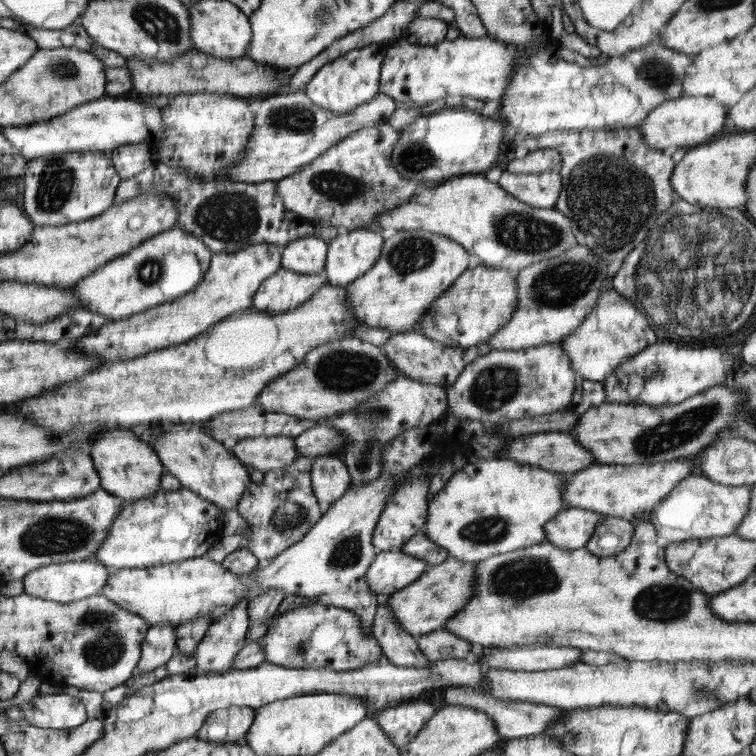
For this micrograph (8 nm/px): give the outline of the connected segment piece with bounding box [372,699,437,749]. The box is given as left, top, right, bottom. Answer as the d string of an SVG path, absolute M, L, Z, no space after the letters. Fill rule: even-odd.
M416 699L405 704L373 712L373 717L392 740L402 749L419 735L420 729L435 716L436 708Z

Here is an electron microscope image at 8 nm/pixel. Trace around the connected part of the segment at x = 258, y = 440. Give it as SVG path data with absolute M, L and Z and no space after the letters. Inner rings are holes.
M290 434L242 439L233 452L244 464L263 473L291 466L300 455Z

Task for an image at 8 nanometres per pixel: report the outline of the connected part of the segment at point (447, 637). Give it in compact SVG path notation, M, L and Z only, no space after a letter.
M446 628L420 635L416 639L421 652L434 663L438 660L469 659L473 653L472 644Z

